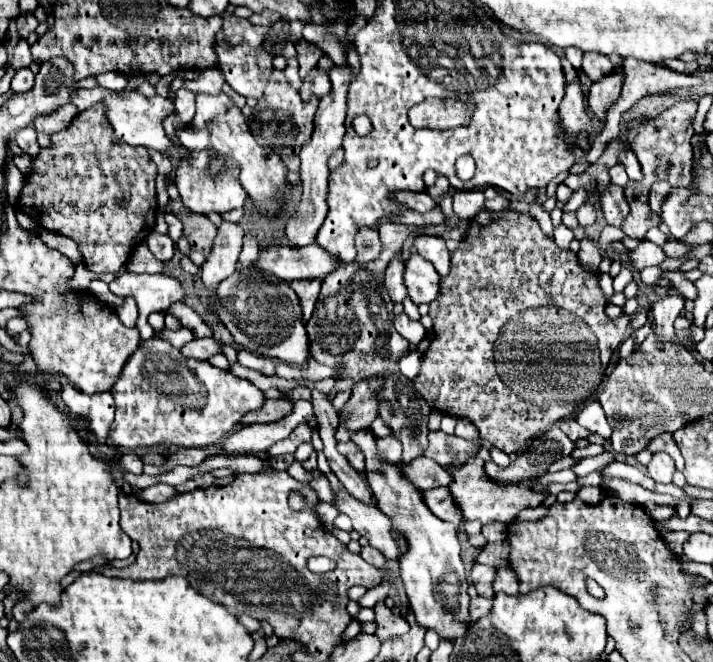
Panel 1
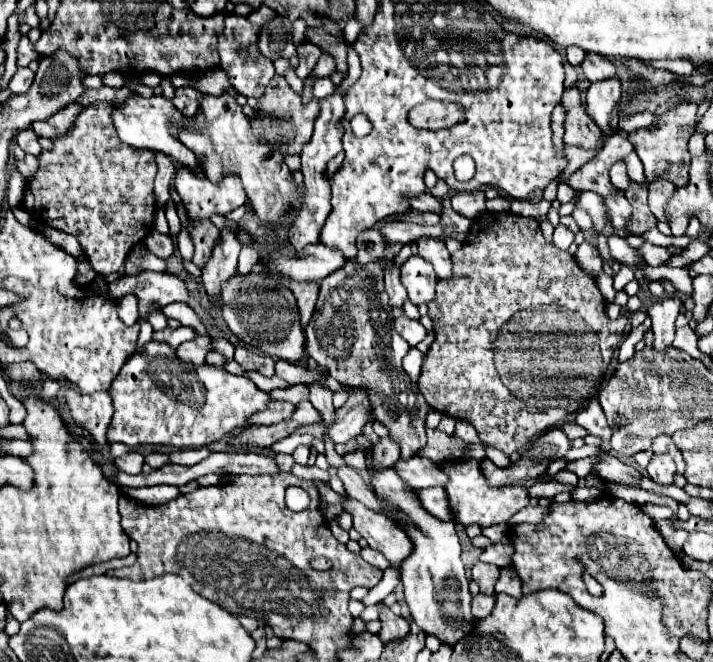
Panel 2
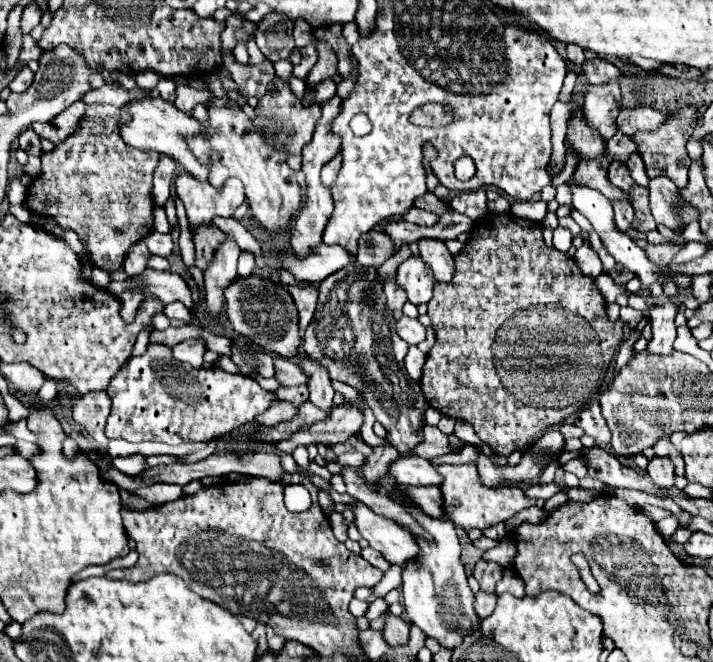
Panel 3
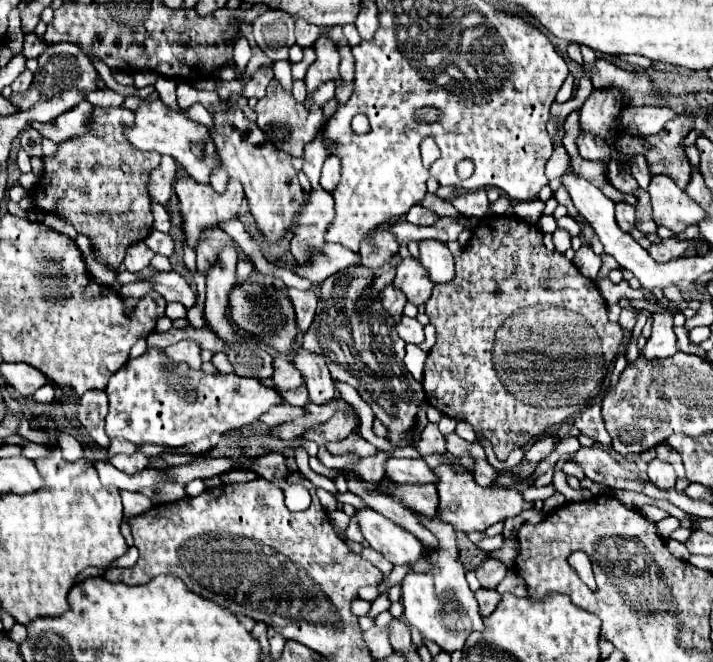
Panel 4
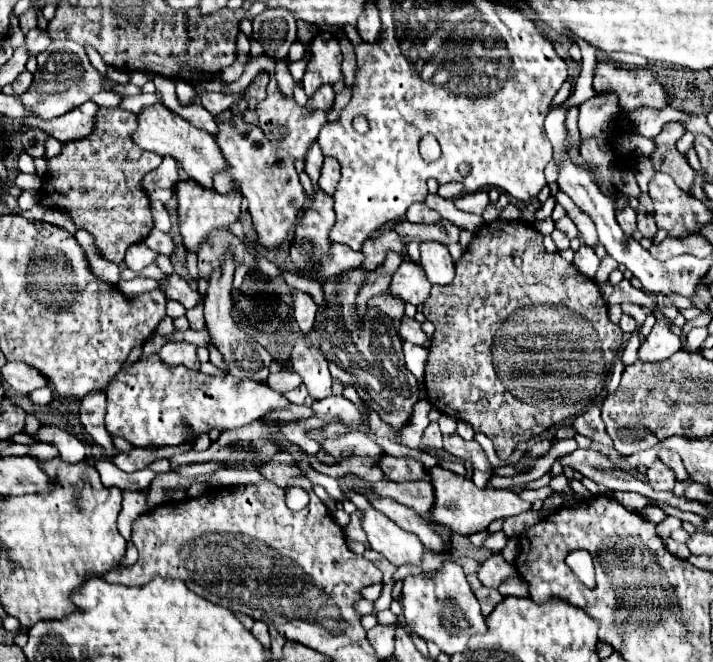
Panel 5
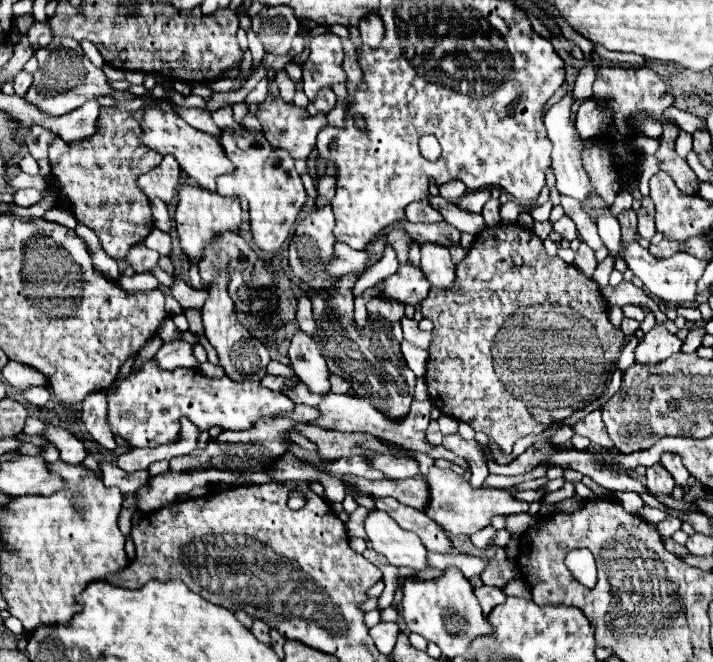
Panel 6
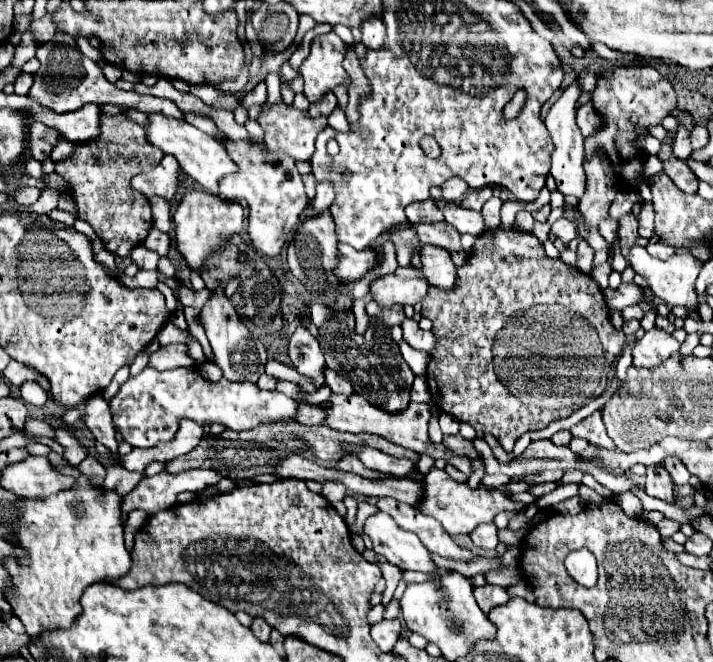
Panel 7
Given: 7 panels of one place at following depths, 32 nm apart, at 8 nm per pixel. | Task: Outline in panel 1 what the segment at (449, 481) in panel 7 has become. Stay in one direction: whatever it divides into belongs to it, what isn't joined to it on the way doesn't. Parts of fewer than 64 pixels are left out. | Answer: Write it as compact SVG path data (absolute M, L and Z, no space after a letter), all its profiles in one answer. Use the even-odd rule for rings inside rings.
M472 458L472 464L466 464L464 468L452 472L454 482L450 484L450 492L462 510L464 520L478 520L482 524L488 522L512 522L522 510L526 508L538 508L548 494L544 492L534 492L526 484L498 484L488 478L484 470L484 460L482 458Z

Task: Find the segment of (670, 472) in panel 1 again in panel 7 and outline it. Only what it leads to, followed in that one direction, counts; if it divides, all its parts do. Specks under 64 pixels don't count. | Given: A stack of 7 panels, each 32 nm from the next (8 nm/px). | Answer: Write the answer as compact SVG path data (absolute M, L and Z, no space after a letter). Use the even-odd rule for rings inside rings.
M662 464L656 466L648 466L648 474L646 474L646 486L644 486L646 494L660 498L664 502L674 502L674 480L670 478L670 474L666 472L666 468Z

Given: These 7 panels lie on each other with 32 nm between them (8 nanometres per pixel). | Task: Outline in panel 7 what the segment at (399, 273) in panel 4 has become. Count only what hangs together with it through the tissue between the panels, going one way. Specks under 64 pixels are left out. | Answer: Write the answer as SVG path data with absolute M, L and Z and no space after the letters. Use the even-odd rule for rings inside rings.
M398 266L394 274L372 282L370 292L372 292L372 298L384 306L392 306L392 304L414 306L426 296L428 288L430 284L428 280L424 280L424 274L420 268Z

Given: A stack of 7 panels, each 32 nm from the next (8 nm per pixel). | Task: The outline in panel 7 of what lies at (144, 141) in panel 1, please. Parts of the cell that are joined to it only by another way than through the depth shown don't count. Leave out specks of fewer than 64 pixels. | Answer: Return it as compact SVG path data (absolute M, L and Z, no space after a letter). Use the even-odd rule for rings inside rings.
M150 112L146 116L148 116L146 142L160 148L164 154L172 154L178 160L184 174L188 174L192 180L196 180L206 192L218 194L218 180L226 174L236 172L236 164L232 164L232 160L224 152L224 144L220 140L216 140L214 136L200 132L198 128L190 126L184 120L164 116L164 114L158 114L158 112Z

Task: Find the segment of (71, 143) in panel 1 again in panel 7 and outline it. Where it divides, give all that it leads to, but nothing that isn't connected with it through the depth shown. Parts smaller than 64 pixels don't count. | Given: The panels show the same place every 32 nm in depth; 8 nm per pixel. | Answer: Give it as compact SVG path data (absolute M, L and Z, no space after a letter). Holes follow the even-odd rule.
M102 112L100 134L94 140L76 144L68 158L56 162L54 172L68 182L68 194L78 206L78 218L88 222L104 240L104 248L118 258L126 258L134 246L142 244L152 228L150 202L144 194L136 192L130 182L136 174L158 166L162 156L158 148L144 144L144 128L128 120L124 112L116 116ZM82 192L94 194L82 200Z

